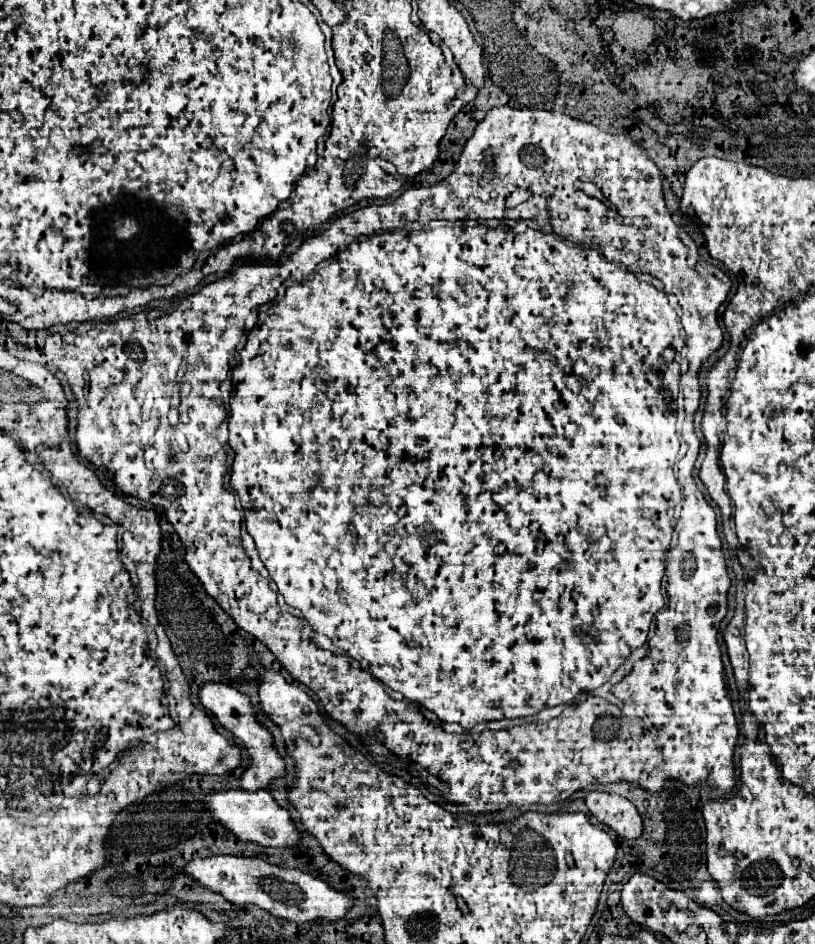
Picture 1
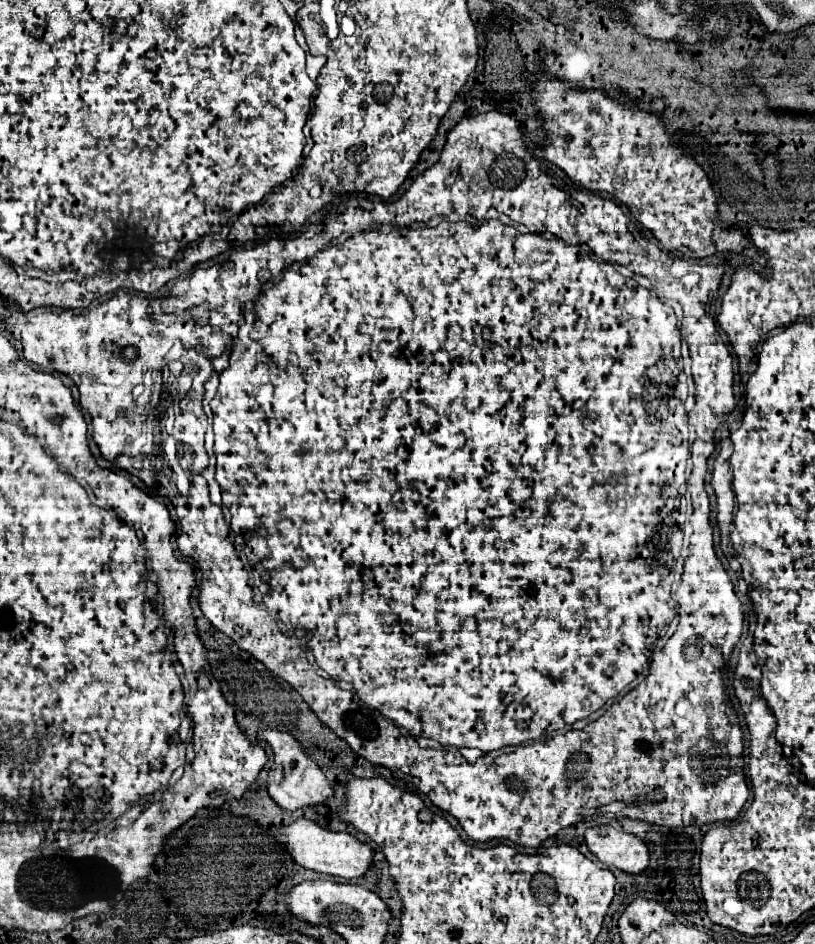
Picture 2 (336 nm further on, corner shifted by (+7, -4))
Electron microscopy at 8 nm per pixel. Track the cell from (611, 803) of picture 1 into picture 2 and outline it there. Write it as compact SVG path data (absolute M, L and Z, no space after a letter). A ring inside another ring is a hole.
M594 826L594 828L588 828L586 830L586 844L590 848L590 852L606 866L610 868L618 868L618 870L624 870L624 872L630 872L630 874L640 874L646 866L648 866L648 848L646 844L634 836L634 834L628 834L628 832L620 832L612 826Z

